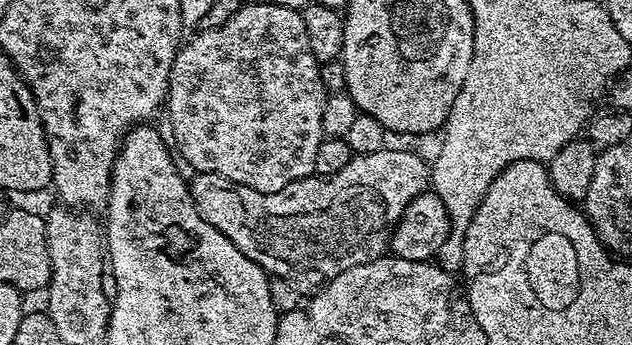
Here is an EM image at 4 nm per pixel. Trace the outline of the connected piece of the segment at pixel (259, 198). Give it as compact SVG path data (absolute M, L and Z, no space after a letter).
M387 147L357 154L348 167L336 171L336 175L311 175L284 187L281 193L265 193L244 187L230 181L224 173L195 172L188 184L202 218L232 239L232 243L236 243L236 247L240 247L248 259L265 269L267 274L288 279L303 290L314 291L336 279L336 275L352 267L360 267L360 263L372 263L387 252L390 234L404 215L408 203L416 195L427 192L430 170L427 158L425 161L420 154L410 149Z

